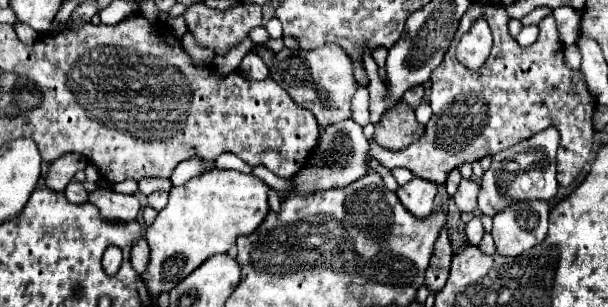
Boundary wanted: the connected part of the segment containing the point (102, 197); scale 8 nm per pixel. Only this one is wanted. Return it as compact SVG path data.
M94 190L88 200L100 210L106 222L132 222L140 212L140 202L134 194L126 196L114 190Z

